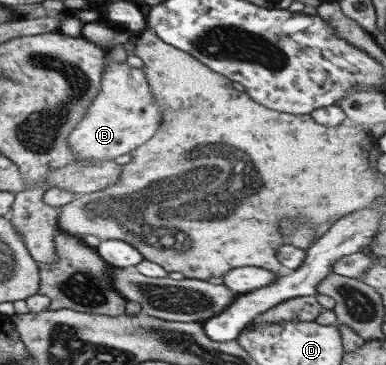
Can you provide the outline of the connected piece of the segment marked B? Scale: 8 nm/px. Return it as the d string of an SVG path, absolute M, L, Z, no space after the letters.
M106 58L98 94L66 138L70 151L74 153L72 160L112 161L116 156L130 154L130 151L145 143L158 130L160 117L162 112L150 94L141 68L131 67L126 62L108 62Z

